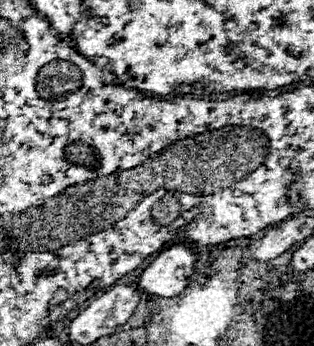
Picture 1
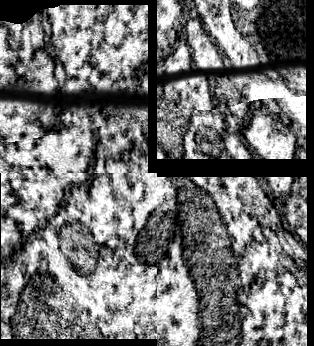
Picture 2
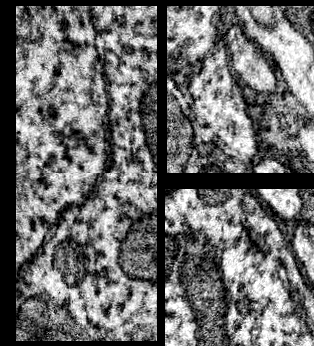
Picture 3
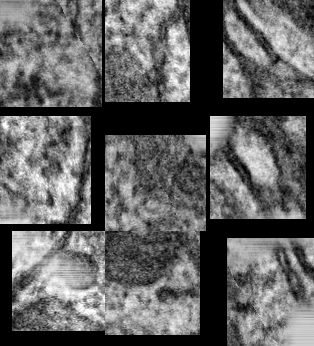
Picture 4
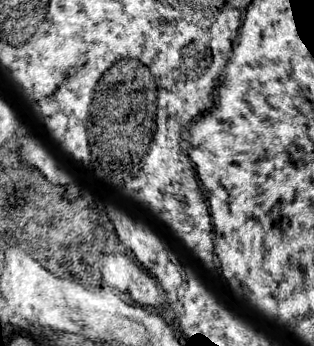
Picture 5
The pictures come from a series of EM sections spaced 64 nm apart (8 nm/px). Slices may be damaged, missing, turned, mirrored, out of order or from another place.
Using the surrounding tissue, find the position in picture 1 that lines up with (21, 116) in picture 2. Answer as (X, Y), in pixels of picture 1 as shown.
(193, 64)

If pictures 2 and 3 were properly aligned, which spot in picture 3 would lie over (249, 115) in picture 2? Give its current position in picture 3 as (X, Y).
(252, 152)

